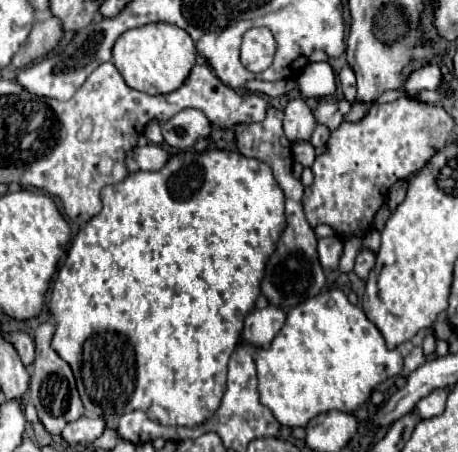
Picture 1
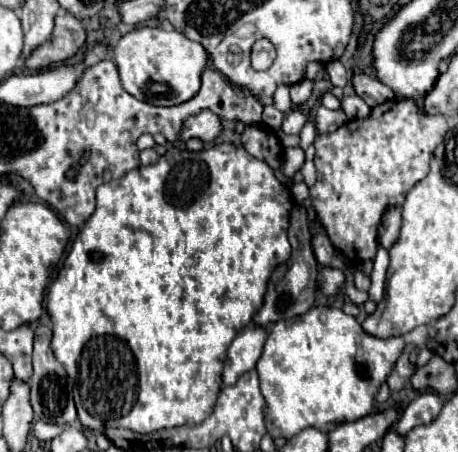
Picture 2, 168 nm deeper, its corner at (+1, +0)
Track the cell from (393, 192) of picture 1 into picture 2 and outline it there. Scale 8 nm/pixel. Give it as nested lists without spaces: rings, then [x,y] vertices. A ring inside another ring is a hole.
[[[392,207],[382,217],[382,223],[380,223],[380,229],[378,229],[378,241],[384,249],[390,249],[396,243],[398,233],[400,233],[400,221],[402,221],[400,207]]]

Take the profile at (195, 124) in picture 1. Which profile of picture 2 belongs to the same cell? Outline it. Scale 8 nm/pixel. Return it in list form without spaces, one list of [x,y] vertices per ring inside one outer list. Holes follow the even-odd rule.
[[[202,111],[198,115],[192,115],[184,123],[180,139],[188,141],[190,137],[196,137],[196,139],[202,139],[204,143],[210,143],[210,141],[214,141],[220,135],[220,131],[222,131],[220,117],[214,115],[212,111]]]

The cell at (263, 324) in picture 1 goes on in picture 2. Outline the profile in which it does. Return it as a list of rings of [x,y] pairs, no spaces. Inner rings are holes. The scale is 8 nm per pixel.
[[[248,325],[238,333],[238,337],[228,347],[228,359],[224,363],[224,373],[222,373],[224,385],[234,385],[240,375],[256,367],[260,349],[264,347],[264,337],[266,329],[256,325]]]

